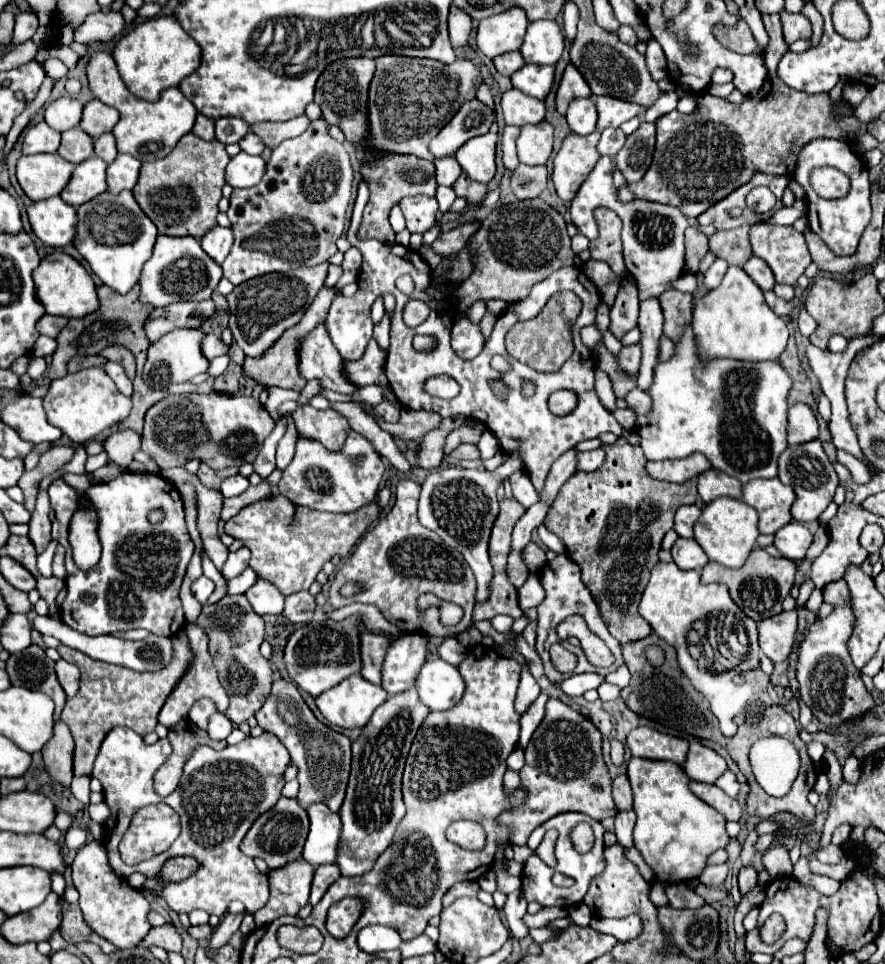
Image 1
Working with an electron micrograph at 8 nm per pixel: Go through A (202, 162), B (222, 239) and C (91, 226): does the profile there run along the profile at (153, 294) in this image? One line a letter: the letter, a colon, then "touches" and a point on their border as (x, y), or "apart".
A: touches (179, 236)
B: touches (207, 253)
C: touches (147, 259)

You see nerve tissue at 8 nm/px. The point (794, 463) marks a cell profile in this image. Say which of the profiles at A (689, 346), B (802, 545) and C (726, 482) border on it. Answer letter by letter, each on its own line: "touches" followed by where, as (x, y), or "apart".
A: touches (778, 460)
B: touches (798, 521)
C: apart

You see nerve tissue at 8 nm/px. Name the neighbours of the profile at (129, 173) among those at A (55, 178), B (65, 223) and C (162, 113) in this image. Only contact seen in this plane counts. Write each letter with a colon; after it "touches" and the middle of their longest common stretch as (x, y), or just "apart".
A: apart
B: apart
C: touches (131, 156)

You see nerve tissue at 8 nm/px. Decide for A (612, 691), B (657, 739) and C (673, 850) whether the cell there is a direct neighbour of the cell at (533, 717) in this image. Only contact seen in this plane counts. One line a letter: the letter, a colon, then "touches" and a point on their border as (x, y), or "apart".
A: apart
B: apart
C: apart

